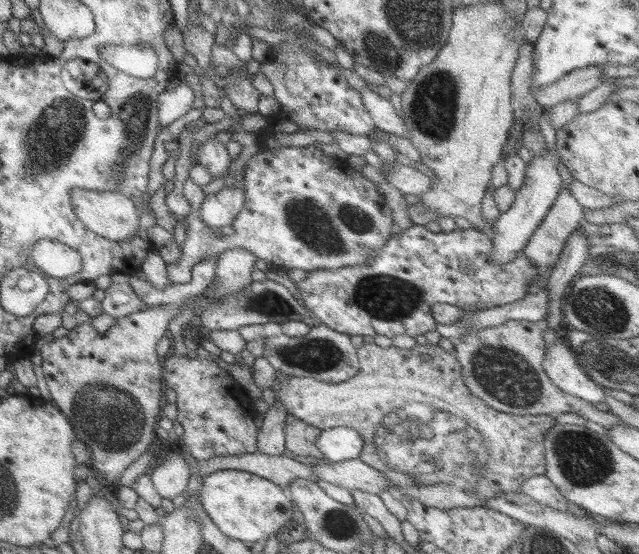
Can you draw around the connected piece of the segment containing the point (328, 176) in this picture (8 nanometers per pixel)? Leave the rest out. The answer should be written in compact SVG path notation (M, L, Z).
M280 147L273 151L255 153L247 159L243 168L243 203L232 219L231 235L216 236L206 230L199 218L196 207L202 197L201 189L191 180L182 183L182 196L189 202L189 213L185 218L184 241L179 257L174 264L166 265L166 278L170 285L184 285L190 281L191 269L208 256L216 257L225 250L241 248L258 260L283 269L305 270L306 273L332 268L346 268L356 264L366 264L367 252L378 248L395 232L390 211L384 197L378 193L376 185L361 174L354 172L341 159L325 156L318 147Z

